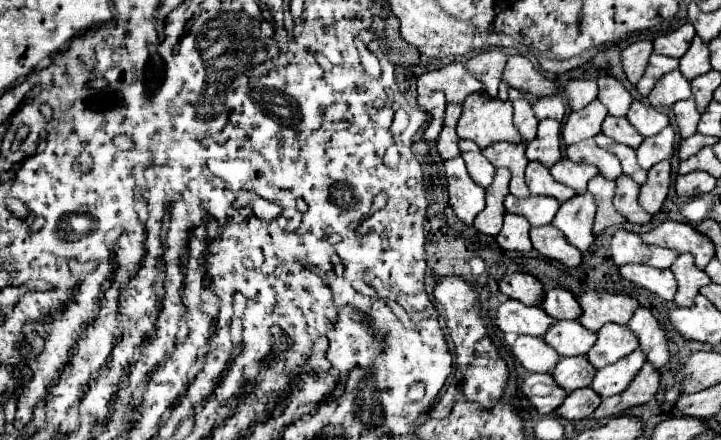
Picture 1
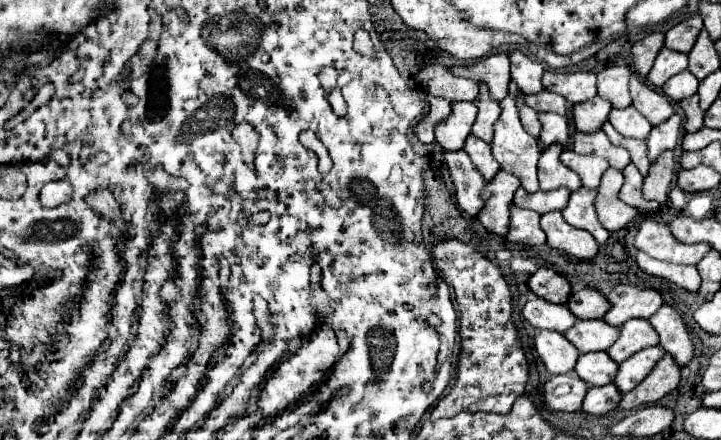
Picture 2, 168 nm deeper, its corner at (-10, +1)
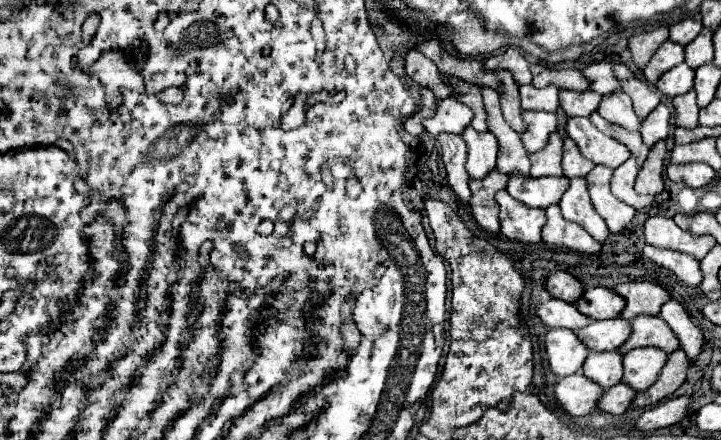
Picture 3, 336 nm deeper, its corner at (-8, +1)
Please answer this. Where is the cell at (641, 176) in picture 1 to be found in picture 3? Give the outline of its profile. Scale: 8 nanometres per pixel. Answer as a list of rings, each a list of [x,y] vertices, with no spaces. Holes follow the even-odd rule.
[[[595,111],[593,115],[589,115],[589,119],[591,119],[591,123],[593,123],[599,131],[603,131],[605,135],[615,137],[617,141],[621,141],[623,145],[627,145],[627,149],[635,155],[635,159],[637,159],[637,165],[639,165],[639,167],[645,163],[647,153],[649,153],[649,147],[645,147],[645,143],[643,143],[643,139],[641,139],[639,131],[629,131],[629,129],[625,129],[625,127],[613,125],[613,123],[605,121],[597,111]]]

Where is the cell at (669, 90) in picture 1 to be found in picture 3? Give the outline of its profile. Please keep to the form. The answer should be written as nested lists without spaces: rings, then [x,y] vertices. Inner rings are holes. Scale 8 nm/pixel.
[[[681,63],[681,65],[673,67],[671,71],[663,73],[663,77],[659,77],[659,81],[655,85],[663,95],[677,97],[677,95],[683,95],[693,89],[693,79],[695,79],[695,71],[687,63]]]

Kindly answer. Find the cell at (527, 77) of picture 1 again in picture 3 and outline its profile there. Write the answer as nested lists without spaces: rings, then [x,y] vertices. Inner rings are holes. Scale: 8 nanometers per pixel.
[[[507,49],[507,51],[501,53],[501,55],[489,57],[489,59],[483,61],[483,65],[485,65],[485,69],[489,69],[489,71],[495,71],[495,69],[507,69],[507,71],[511,71],[513,79],[515,79],[519,85],[531,83],[529,63],[527,63],[527,59],[525,59],[517,49]]]

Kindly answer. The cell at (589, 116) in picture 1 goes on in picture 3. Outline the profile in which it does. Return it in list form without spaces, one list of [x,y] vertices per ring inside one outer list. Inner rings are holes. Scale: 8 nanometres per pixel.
[[[561,89],[559,91],[559,103],[569,117],[589,117],[599,107],[601,95],[593,93],[591,89],[587,89],[585,93]]]

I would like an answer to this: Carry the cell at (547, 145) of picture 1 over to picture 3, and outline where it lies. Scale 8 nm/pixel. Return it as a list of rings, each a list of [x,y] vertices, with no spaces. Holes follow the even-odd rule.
[[[523,111],[527,129],[521,135],[521,141],[525,143],[525,149],[529,153],[539,151],[547,145],[547,137],[557,129],[557,115],[545,113],[545,111]]]

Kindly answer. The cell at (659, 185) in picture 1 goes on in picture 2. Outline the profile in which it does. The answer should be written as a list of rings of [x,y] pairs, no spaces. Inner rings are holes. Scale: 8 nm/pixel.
[[[667,151],[659,155],[659,159],[651,165],[649,175],[643,183],[643,197],[649,201],[657,201],[659,205],[665,205],[669,201],[669,191],[675,181],[675,159],[673,151]]]

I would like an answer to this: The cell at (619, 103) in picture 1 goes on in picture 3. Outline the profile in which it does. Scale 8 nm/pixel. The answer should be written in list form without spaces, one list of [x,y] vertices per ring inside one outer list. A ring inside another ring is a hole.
[[[607,61],[587,65],[583,69],[583,77],[589,81],[589,85],[591,85],[589,89],[599,95],[609,95],[619,89],[619,81],[615,79],[611,63],[607,63]]]

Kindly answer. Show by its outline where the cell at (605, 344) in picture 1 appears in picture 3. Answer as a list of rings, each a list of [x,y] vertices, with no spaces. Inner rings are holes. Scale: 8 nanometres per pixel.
[[[639,315],[631,321],[631,325],[633,325],[633,333],[629,341],[619,349],[619,353],[627,353],[629,349],[649,347],[649,345],[659,347],[665,353],[673,353],[673,349],[681,347],[673,329],[669,329],[669,325],[665,325],[665,321],[659,319],[659,315],[657,317]]]

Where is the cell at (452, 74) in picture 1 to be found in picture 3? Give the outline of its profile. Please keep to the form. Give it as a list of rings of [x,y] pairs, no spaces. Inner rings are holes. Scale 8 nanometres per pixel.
[[[411,49],[405,55],[405,71],[415,83],[431,89],[437,99],[445,99],[445,97],[453,95],[453,87],[449,83],[445,83],[443,75],[437,71],[435,63],[429,61],[425,55],[421,55],[415,49]]]

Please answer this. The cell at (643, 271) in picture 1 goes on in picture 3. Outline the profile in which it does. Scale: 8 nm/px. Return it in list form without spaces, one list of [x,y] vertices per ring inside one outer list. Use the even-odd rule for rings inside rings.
[[[645,245],[643,247],[643,255],[651,261],[655,261],[657,265],[669,269],[671,273],[675,273],[681,281],[685,281],[687,285],[699,285],[703,275],[699,269],[699,261],[687,253],[679,253],[679,251],[669,251],[669,249],[659,249],[653,245]]]

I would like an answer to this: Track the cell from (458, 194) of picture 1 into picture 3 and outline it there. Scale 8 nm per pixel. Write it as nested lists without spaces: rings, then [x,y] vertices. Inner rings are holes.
[[[443,133],[437,137],[443,153],[443,163],[447,167],[447,179],[451,189],[461,197],[463,203],[469,203],[469,175],[465,171],[465,159],[467,159],[467,147],[461,135],[449,135]]]

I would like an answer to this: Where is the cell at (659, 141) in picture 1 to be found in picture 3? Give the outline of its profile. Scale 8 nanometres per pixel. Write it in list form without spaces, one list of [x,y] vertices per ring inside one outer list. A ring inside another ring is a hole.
[[[663,103],[657,105],[657,109],[653,109],[653,113],[649,113],[649,117],[643,119],[639,131],[647,147],[653,147],[657,141],[667,139],[669,119],[671,119],[671,111]]]

